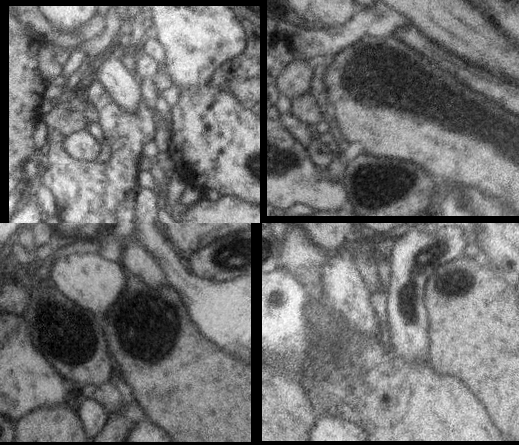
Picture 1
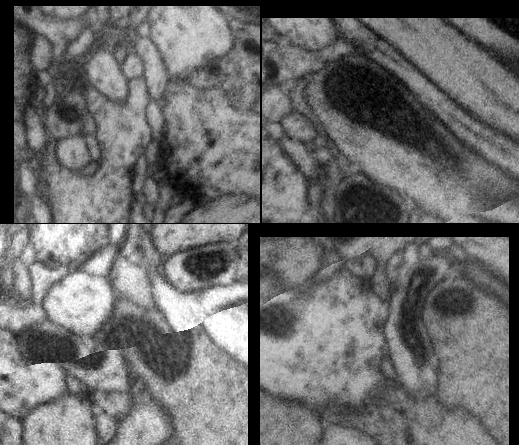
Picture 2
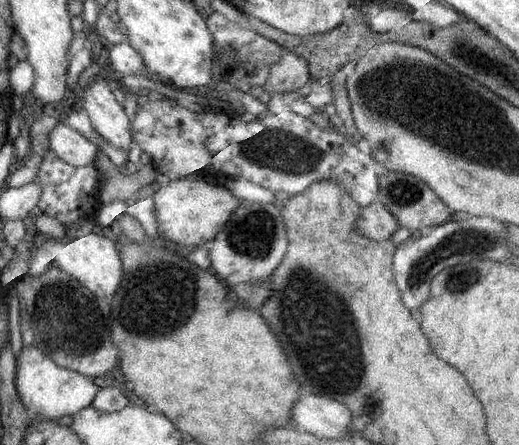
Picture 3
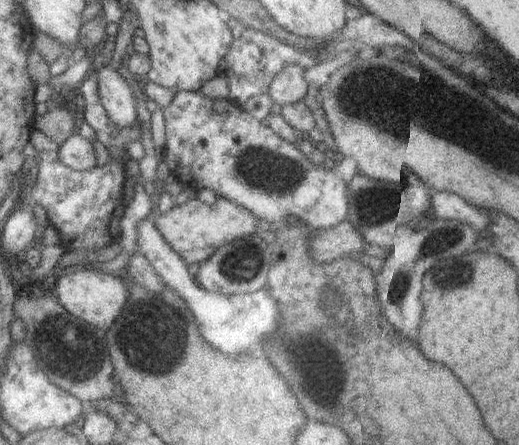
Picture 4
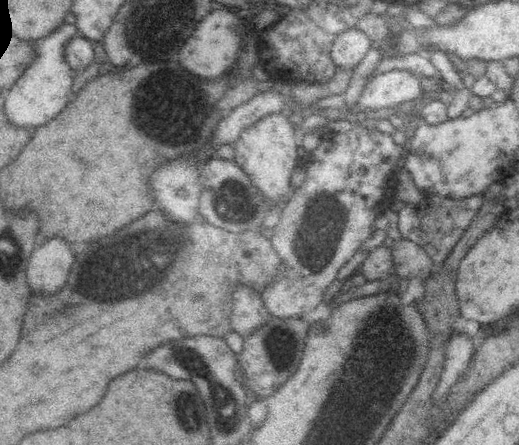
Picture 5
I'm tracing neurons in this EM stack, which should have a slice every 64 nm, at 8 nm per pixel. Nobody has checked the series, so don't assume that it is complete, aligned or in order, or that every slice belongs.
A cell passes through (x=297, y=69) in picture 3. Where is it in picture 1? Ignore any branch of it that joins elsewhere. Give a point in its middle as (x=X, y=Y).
(x=296, y=79)

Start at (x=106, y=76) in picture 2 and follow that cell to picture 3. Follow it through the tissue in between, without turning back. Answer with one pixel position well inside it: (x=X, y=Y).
(x=109, y=118)

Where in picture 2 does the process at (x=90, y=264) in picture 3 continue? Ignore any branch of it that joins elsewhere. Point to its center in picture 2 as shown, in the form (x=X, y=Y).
(x=81, y=304)

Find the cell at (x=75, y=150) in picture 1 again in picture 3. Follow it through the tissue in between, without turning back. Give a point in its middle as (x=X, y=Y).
(x=73, y=148)

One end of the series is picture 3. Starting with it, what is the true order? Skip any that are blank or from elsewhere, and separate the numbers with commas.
3, 5, 4, 1, 2

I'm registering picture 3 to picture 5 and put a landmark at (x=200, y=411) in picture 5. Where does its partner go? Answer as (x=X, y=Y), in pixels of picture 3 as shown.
(x=461, y=269)

